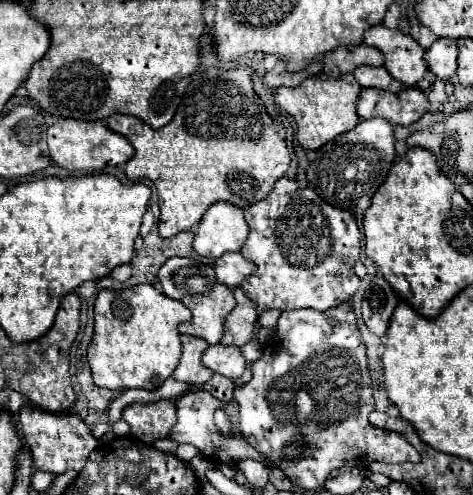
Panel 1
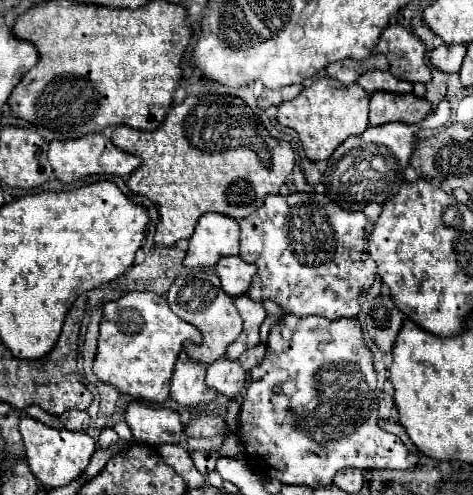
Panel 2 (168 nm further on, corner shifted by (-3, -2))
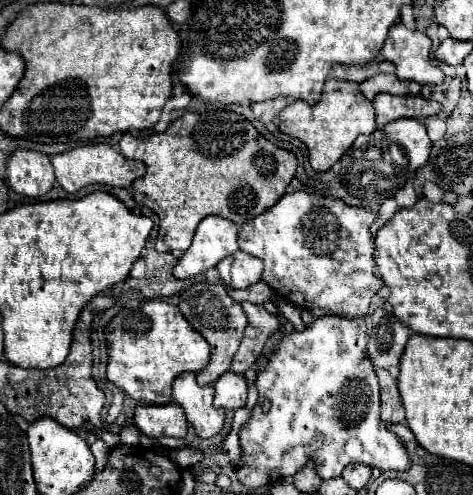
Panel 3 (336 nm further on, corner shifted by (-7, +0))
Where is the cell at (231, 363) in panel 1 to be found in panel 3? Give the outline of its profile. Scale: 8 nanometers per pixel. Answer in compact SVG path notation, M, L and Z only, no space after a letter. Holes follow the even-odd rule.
M225 372L215 382L215 406L225 410L239 410L247 402L247 382L245 376Z

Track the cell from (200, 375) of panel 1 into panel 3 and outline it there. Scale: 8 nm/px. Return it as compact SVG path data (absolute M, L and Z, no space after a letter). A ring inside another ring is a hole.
M183 372L173 382L173 400L185 410L199 438L213 438L221 432L225 410L213 406L213 386L199 386L195 374Z

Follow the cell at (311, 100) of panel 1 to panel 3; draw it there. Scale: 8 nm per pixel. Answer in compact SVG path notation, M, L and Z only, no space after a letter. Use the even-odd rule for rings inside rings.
M333 80L327 82L321 100L315 106L307 106L307 102L297 100L281 110L279 130L305 142L309 150L309 162L315 172L327 172L335 162L339 162L359 134L371 134L377 130L373 102L363 98L363 94L357 88L359 84L355 82Z

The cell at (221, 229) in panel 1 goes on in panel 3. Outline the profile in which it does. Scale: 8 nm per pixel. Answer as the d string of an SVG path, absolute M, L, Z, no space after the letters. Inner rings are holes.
M207 216L197 226L191 246L173 268L173 276L187 280L203 274L237 250L237 226L225 218Z

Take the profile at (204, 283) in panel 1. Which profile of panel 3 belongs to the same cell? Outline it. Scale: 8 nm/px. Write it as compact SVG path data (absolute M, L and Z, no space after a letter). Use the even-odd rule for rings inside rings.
M195 282L191 284L187 290L181 292L181 302L179 302L179 310L185 316L185 320L209 342L211 346L211 360L207 364L207 368L203 368L197 374L197 382L207 386L217 382L217 378L221 378L225 372L229 372L231 368L231 360L233 354L237 352L241 338L243 338L243 330L247 326L247 318L241 310L241 304L233 302L225 290L223 284L207 284L207 282Z

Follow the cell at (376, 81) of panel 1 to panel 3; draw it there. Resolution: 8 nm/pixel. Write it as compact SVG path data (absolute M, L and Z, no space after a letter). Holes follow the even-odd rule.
M395 74L371 76L359 88L367 100L373 100L373 96L379 92L387 92L387 94L395 94L395 96L407 96L407 94L417 96L421 92L421 84L399 80Z

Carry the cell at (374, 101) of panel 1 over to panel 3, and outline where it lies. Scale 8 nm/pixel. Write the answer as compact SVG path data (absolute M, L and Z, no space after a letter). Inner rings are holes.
M377 94L373 100L377 126L383 128L385 124L399 120L399 118L415 118L425 120L441 112L439 102L425 100L421 96L391 96L391 94Z

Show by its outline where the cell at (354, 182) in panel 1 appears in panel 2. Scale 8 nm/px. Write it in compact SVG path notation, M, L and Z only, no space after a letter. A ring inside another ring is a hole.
M446 98L439 103L437 110L431 112L425 120L411 126L411 124L403 124L403 122L389 122L389 124L383 124L383 126L369 126L363 134L357 134L357 136L351 136L347 138L327 160L327 166L325 166L325 184L329 184L329 190L325 190L325 196L331 198L333 202L339 204L339 208L343 210L363 210L369 202L377 202L377 204L383 204L391 198L391 190L393 194L399 190L399 186L403 184L403 172L409 164L409 156L413 152L413 146L415 146L415 132L419 128L437 128L445 125L451 115L450 103Z

